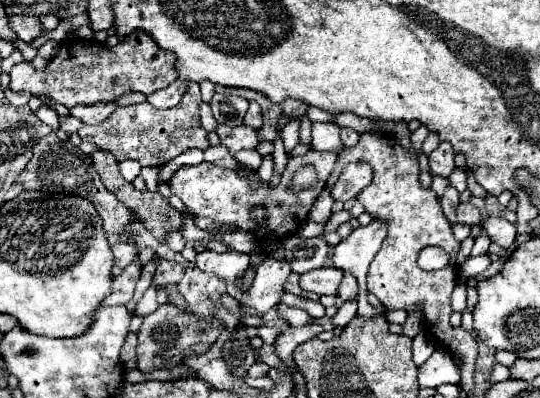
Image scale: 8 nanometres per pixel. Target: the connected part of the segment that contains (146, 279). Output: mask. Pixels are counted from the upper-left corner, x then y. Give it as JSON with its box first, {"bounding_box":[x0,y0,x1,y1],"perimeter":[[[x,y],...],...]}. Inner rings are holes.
{"bounding_box":[126,255,159,312],"perimeter":[[[155,255],[143,267],[140,280],[136,284],[133,298],[130,302],[128,302],[128,304],[126,304],[126,308],[128,308],[130,312],[134,312],[134,306],[136,306],[137,302],[142,298],[145,291],[152,285],[152,280],[153,280],[155,269],[157,267],[158,259],[159,257]]]}

